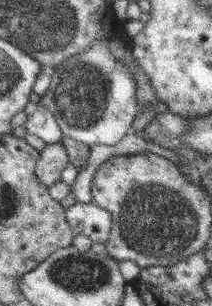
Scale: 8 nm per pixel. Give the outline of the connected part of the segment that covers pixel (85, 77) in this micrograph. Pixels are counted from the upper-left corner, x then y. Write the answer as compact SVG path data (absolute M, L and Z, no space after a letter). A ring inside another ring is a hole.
M95 43L91 49L84 51L82 55L76 55L76 57L64 61L53 73L52 87L46 92L46 95L43 95L40 102L56 114L65 136L90 146L96 144L117 146L122 142L124 136L132 133L132 123L134 123L140 109L138 81L128 71L128 67L124 67L112 55L106 43Z

